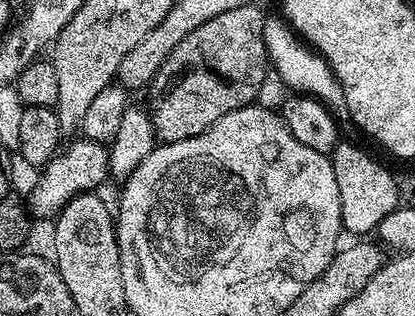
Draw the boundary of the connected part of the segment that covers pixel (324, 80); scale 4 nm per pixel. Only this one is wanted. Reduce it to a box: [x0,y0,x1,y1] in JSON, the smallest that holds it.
[262,18,349,124]

